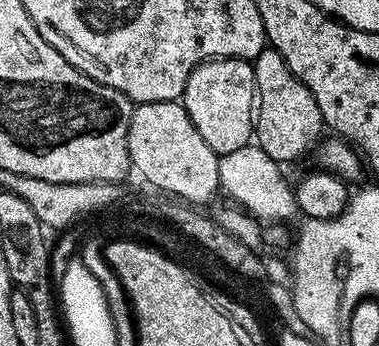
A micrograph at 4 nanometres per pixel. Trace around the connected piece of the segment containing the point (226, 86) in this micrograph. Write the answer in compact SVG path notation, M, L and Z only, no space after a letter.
M205 60L188 74L180 103L188 118L192 118L192 126L200 130L200 138L204 138L219 156L240 150L251 143L256 123L253 63L249 60Z

